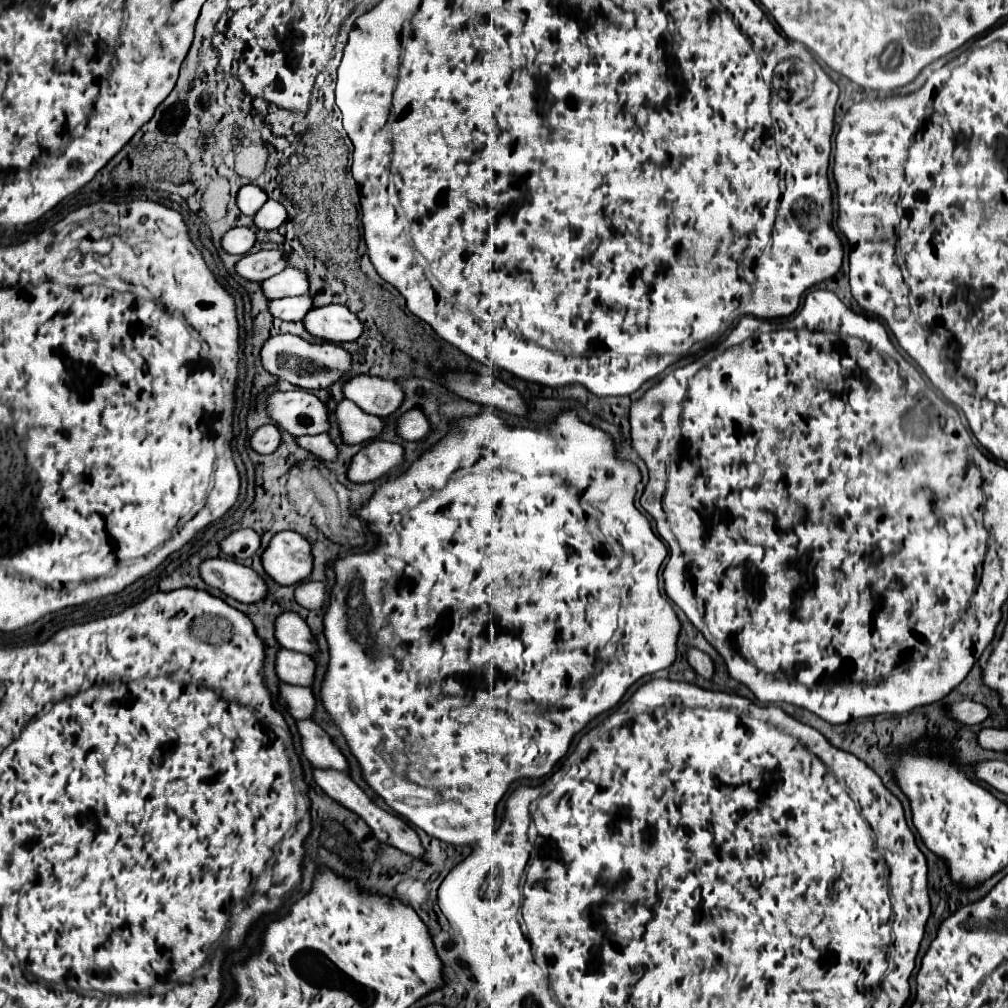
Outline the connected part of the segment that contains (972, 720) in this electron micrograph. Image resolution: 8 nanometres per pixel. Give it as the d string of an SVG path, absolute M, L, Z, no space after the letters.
M961 701L959 705L955 705L955 707L951 709L951 715L953 715L957 721L965 723L965 725L981 725L981 723L991 715L991 711L989 711L985 705L981 705L981 703Z

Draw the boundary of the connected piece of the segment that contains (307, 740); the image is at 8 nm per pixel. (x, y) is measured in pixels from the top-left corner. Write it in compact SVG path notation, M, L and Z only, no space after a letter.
M311 719L297 721L297 731L301 737L303 755L317 767L333 767L339 771L347 771L347 759L333 745L329 735Z

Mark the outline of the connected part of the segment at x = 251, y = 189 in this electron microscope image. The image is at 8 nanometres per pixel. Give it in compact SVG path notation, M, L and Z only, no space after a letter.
M243 185L237 191L237 207L243 215L255 215L255 211L267 201L267 193L257 185Z

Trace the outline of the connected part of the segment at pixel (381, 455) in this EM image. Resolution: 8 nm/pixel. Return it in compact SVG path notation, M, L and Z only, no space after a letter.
M371 441L357 451L349 463L347 479L353 483L367 483L387 477L403 461L403 447L387 441Z

